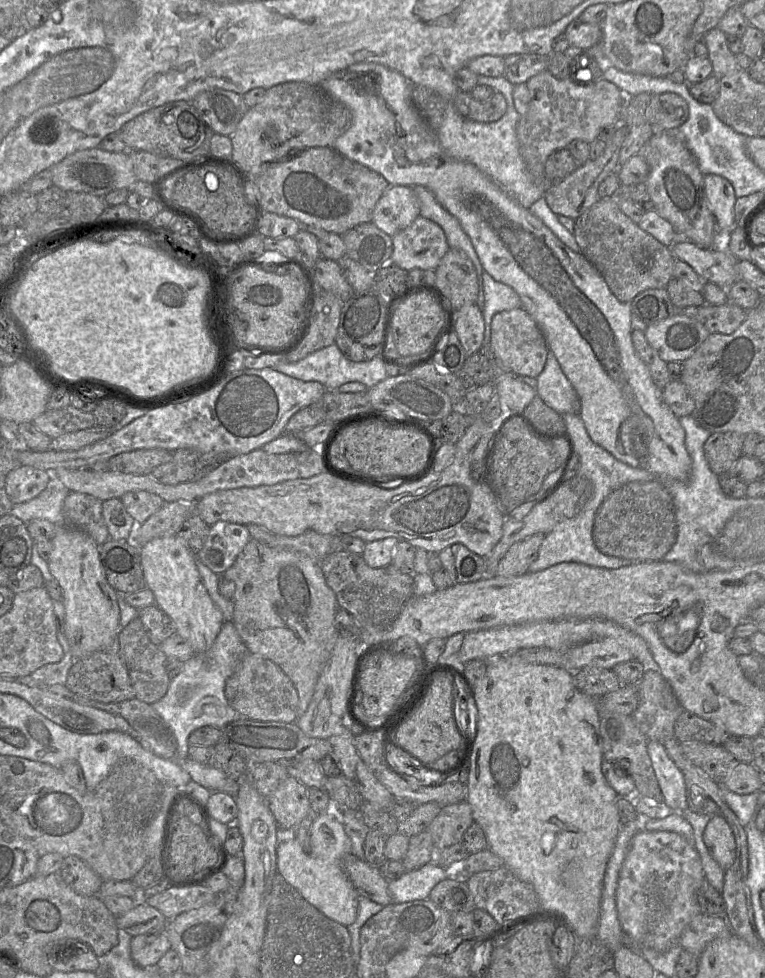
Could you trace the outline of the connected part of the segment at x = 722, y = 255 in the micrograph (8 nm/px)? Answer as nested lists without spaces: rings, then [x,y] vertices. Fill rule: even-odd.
[[[686,241],[674,244],[671,251],[676,260],[690,265],[704,282],[727,289],[738,280],[736,264],[739,260],[723,246],[704,249]]]

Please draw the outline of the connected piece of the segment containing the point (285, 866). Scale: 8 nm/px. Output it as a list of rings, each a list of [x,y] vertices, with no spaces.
[[[335,813],[313,816],[310,851],[305,851],[294,837],[283,837],[277,846],[277,872],[301,896],[329,919],[351,925],[357,917],[359,895],[342,869],[342,859],[351,853],[351,840]]]

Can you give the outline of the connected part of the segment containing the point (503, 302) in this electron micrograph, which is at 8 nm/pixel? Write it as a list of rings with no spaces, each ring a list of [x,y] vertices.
[[[487,272],[482,274],[484,287],[484,306],[482,315],[484,319],[484,338],[482,345],[490,345],[491,320],[501,311],[521,308],[519,295],[511,287],[494,280]]]

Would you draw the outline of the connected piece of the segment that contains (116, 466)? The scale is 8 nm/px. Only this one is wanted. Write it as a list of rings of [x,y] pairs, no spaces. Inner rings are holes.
[[[160,448],[123,452],[108,460],[107,469],[125,474],[150,474],[157,466],[171,462],[172,452]]]

